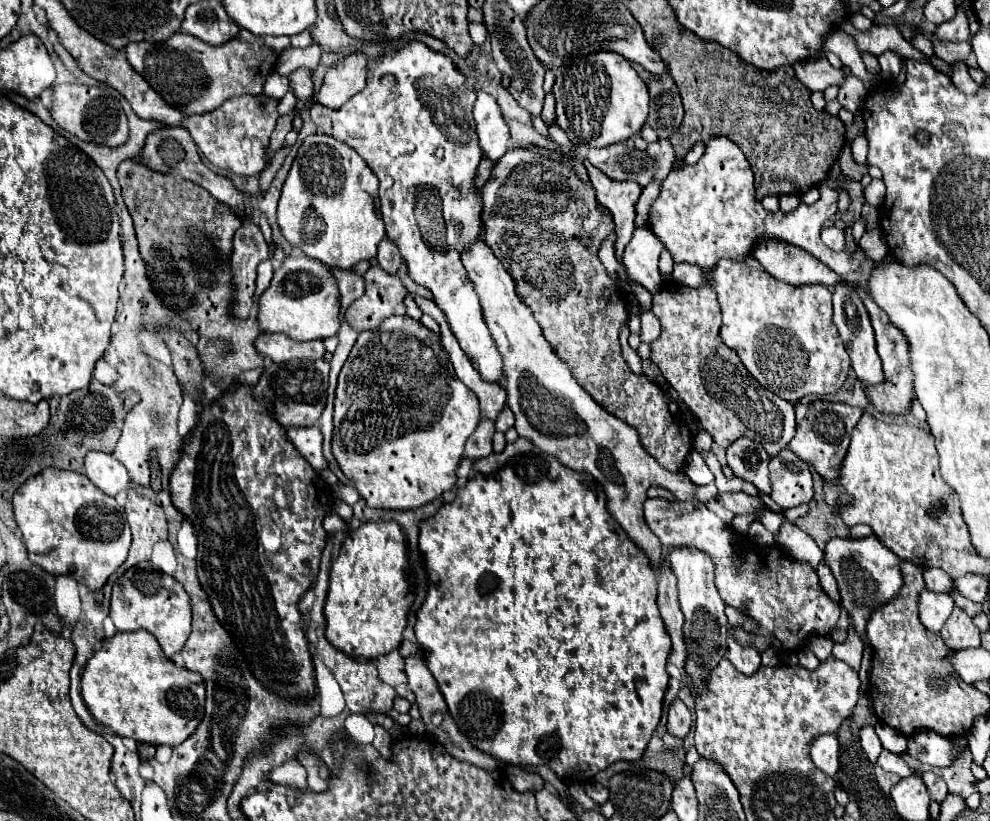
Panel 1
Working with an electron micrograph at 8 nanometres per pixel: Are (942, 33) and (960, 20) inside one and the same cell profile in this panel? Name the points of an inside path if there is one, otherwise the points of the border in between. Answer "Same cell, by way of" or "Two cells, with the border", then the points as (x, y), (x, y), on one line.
Same cell, by way of (950, 29)

